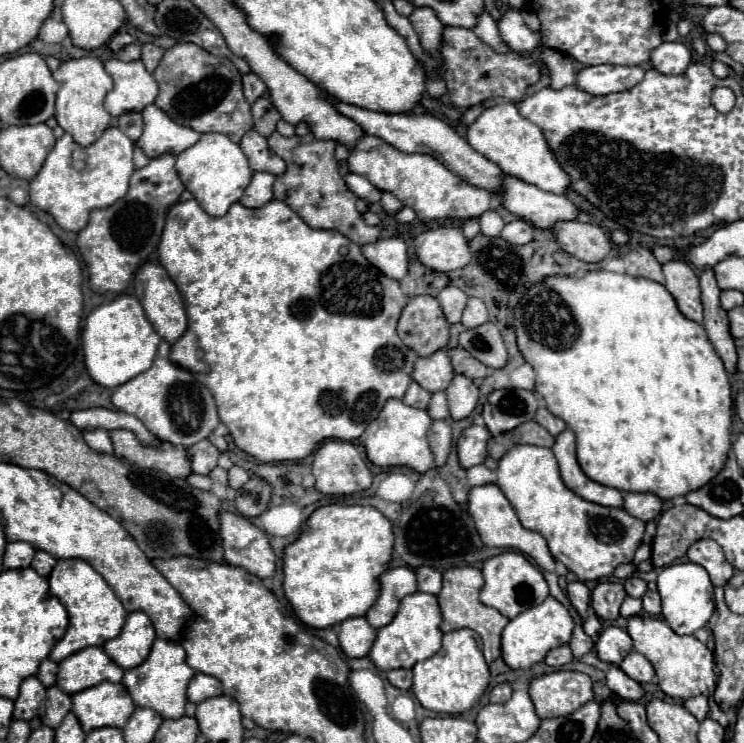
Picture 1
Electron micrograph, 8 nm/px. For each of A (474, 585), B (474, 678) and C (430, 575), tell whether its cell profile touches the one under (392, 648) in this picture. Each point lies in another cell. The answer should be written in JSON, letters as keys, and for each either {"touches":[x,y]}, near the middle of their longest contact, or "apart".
{"A":{"touches":[441,613]},"B":{"touches":[430,656]},"C":{"touches":[426,592]}}

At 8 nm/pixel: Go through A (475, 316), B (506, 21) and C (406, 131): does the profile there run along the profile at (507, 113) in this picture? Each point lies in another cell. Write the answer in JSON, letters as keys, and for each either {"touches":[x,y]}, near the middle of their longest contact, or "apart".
{"A":"apart","B":"apart","C":{"touches":[482,155]}}

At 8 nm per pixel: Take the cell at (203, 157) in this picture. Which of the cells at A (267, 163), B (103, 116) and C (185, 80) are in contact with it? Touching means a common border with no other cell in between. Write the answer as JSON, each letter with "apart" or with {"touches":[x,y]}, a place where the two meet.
{"A":{"touches":[246,157]},"B":"apart","C":{"touches":[222,134]}}

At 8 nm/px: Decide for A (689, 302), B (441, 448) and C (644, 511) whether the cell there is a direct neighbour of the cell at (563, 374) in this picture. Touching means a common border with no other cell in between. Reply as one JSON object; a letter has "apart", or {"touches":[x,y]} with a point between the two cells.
{"A":{"touches":[679,308]},"B":"apart","C":{"touches":[645,492]}}

